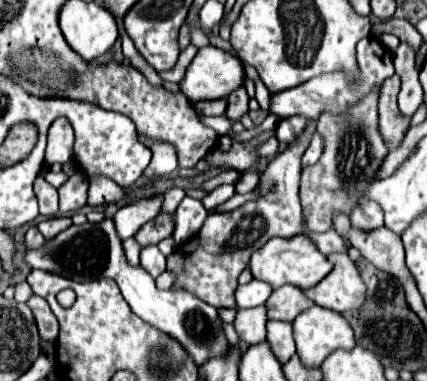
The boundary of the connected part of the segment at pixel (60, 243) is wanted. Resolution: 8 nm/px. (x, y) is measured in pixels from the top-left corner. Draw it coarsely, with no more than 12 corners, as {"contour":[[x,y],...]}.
{"contour":[[111,217],[71,225],[23,261],[113,279],[131,311],[197,365],[229,349],[215,307],[127,263]]}

